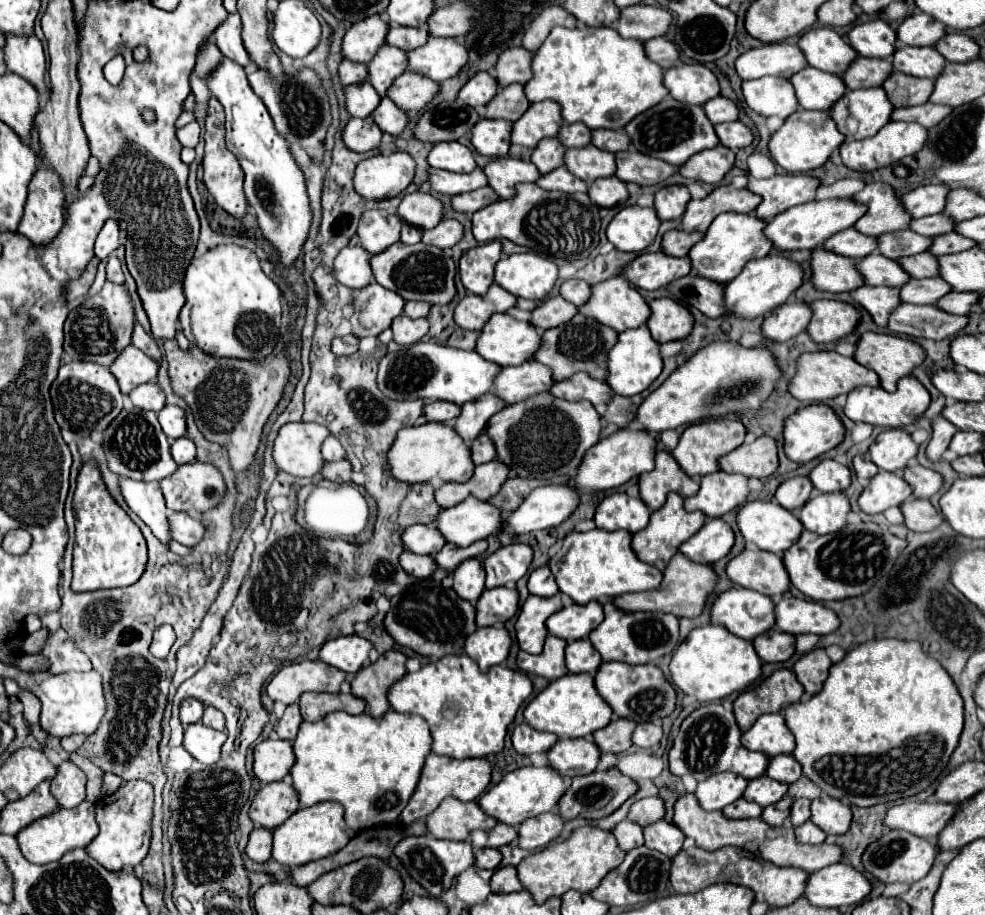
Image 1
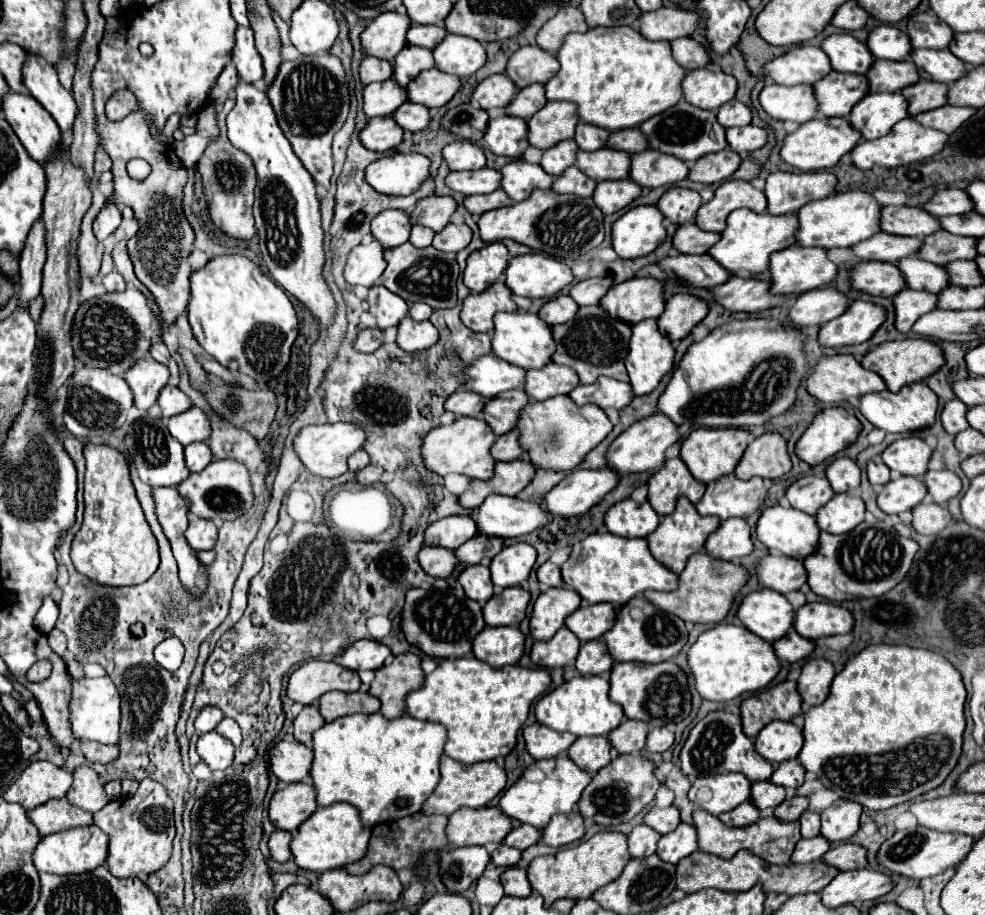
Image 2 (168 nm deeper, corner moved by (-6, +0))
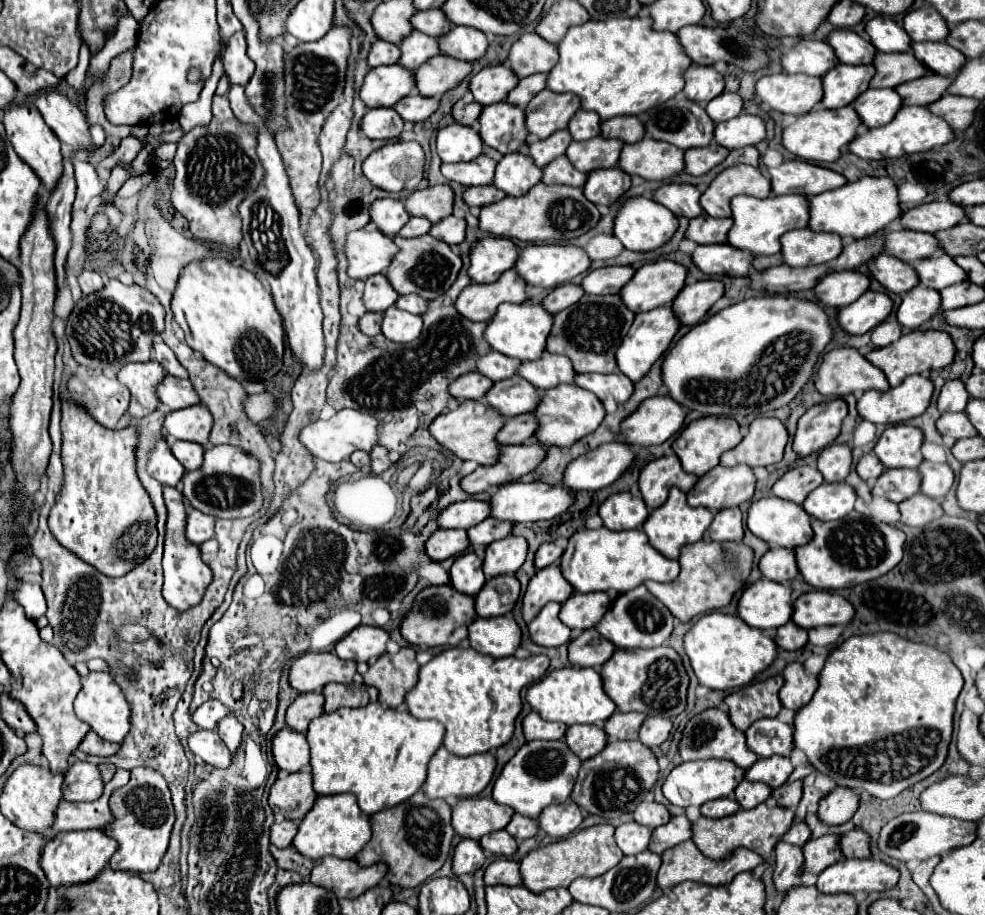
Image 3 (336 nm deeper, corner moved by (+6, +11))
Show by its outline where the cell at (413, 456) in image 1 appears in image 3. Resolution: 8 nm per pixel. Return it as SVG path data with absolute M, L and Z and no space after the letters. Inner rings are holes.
M462 401L454 411L446 411L438 415L432 425L428 427L432 437L452 451L458 459L466 461L472 459L478 465L494 465L498 461L498 443L496 443L496 433L504 425L504 417L498 415L490 405L484 405L482 401Z

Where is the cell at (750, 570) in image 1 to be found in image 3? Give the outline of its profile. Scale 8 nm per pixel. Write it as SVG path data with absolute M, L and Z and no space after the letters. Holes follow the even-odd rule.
M770 545L772 549L768 549L758 567L762 571L762 577L776 581L776 583L788 583L798 575L798 567L796 567L796 557L792 549L784 549L788 547L778 547L778 545Z

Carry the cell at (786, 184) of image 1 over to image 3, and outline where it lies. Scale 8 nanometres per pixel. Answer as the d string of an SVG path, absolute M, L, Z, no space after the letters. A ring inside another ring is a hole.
M800 159L784 161L782 165L768 169L768 175L774 195L818 195L846 183L842 175Z

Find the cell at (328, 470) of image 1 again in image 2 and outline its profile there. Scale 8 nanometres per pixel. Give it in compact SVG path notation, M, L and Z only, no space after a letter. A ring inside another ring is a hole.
M370 464L364 470L358 470L358 482L364 484L364 486L372 486L372 484L376 484L380 480L382 474L384 474L384 468Z

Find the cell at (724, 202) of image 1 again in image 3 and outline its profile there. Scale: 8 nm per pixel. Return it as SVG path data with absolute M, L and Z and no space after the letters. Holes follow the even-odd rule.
M734 165L720 171L708 189L700 197L700 205L710 217L730 217L730 197L750 195L750 197L768 197L770 183L768 177L750 165Z

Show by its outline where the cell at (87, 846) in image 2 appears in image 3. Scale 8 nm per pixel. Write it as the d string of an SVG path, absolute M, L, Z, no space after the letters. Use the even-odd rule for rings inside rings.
M82 829L80 833L58 833L56 837L46 839L40 855L40 867L44 869L50 885L90 881L108 865L116 847L118 843L98 829Z

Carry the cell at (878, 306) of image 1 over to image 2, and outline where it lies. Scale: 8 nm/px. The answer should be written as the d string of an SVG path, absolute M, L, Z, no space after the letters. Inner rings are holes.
M910 288L902 290L900 294L896 294L894 298L894 306L896 306L896 328L902 334L912 332L914 322L932 312L932 308L936 310L938 304L938 296L930 294L930 292L912 292Z

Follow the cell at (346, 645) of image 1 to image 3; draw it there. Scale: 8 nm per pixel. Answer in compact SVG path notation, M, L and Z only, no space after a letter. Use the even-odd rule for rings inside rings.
M358 625L344 639L340 639L336 643L336 655L340 659L352 659L356 663L360 663L360 661L368 663L370 659L386 653L386 641L388 641L388 633L384 629Z

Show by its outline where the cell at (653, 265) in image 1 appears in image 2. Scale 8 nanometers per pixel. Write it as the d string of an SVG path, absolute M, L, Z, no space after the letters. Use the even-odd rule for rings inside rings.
M708 254L704 256L668 256L660 260L660 266L664 272L678 276L684 284L700 286L700 288L712 288L718 284L724 284L734 274L728 272L722 264L716 264L716 260Z

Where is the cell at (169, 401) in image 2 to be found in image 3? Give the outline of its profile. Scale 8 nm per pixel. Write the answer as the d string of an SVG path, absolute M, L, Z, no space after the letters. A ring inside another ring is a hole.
M166 375L160 381L160 387L156 387L156 393L158 393L160 403L170 407L172 411L200 403L200 399L198 399L196 391L192 389L190 381L178 379L178 377L172 377L172 375Z

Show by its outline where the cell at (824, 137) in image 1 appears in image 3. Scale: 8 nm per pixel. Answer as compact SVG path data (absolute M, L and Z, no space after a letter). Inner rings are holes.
M850 105L842 107L842 109L832 109L832 111L828 111L824 107L816 107L816 109L808 111L806 115L800 115L796 123L792 123L790 127L784 129L782 143L790 153L794 153L800 159L836 161L840 157L840 149L846 147L856 137L858 125L860 125L860 119Z

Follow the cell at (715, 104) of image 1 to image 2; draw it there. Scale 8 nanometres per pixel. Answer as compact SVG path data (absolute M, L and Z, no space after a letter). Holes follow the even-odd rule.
M730 100L728 104L724 104L724 108L718 110L718 122L724 128L732 128L732 126L748 126L752 120L752 112L746 104L738 102L738 100Z

